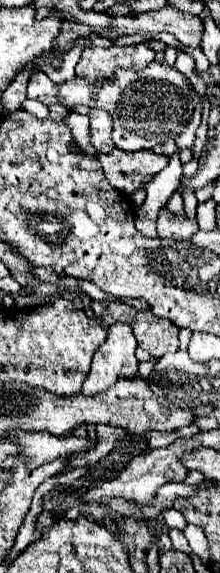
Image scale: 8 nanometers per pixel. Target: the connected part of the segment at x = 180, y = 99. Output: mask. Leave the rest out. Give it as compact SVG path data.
M151 62L143 70L117 68L111 80L99 80L91 84L81 76L69 82L55 84L45 72L31 76L27 86L27 98L39 100L43 104L62 104L73 109L84 105L89 108L103 108L113 116L113 126L119 130L119 148L125 152L151 150L151 146L165 140L175 140L189 124L193 114L193 98L189 88L189 78L183 76L175 66L167 62Z

